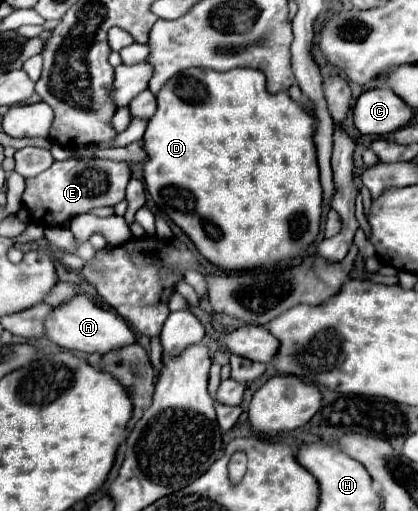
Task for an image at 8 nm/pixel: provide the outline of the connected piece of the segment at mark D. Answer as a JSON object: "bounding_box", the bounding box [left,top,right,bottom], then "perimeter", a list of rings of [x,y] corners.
{"bounding_box":[143,68,323,270],"perimeter":[[[187,68],[177,76],[169,78],[165,86],[157,94],[157,112],[149,120],[145,136],[143,136],[143,150],[147,154],[147,162],[143,166],[143,178],[147,184],[147,192],[151,186],[153,202],[165,210],[165,214],[193,240],[197,250],[221,270],[247,270],[257,266],[267,266],[275,262],[289,262],[297,256],[305,256],[319,234],[321,224],[321,204],[323,204],[323,188],[319,182],[319,166],[317,166],[317,150],[313,142],[315,134],[315,118],[303,110],[287,92],[271,94],[265,86],[263,72],[253,68],[237,68],[227,72],[215,72],[207,68]]]}

